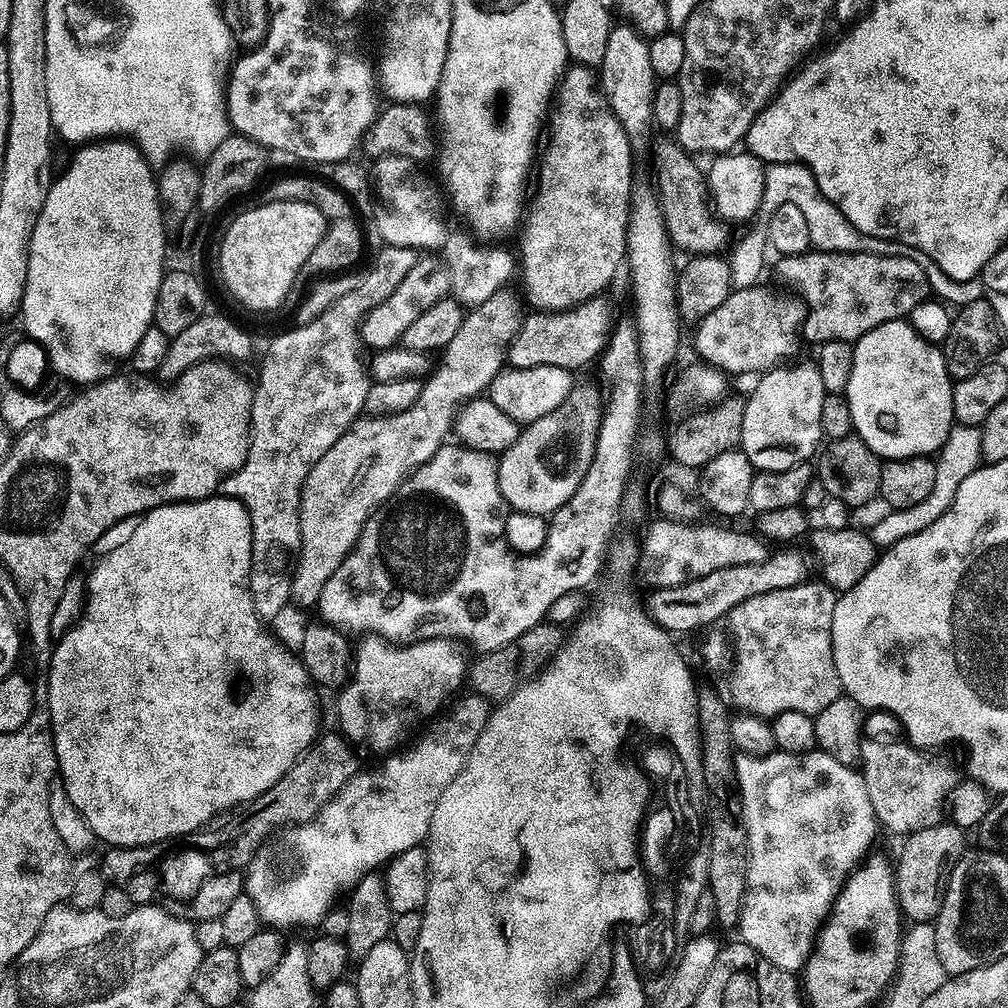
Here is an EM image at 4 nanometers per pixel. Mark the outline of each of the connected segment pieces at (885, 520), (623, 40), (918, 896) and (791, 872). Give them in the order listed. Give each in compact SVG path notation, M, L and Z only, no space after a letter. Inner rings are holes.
M956 424L950 430L940 451L935 453L934 459L936 461L936 477L934 478L934 490L930 490L929 496L922 502L918 502L918 506L885 511L885 516L873 528L870 528L870 535L876 543L877 549L889 548L894 546L894 542L902 542L902 538L906 538L910 534L918 534L922 530L926 530L926 526L930 526L930 522L934 522L934 518L938 518L948 509L950 502L954 502L954 494L958 494L958 486L962 486L964 479L970 478L970 474L974 474L974 470L981 467L982 434L980 429L971 428L965 424Z
M627 26L613 27L610 42L606 42L606 58L602 58L598 75L604 97L608 100L610 110L614 110L618 122L622 122L622 130L626 130L633 153L647 153L650 148L648 135L654 132L652 99L658 83L658 78L650 66L648 40Z
M945 822L913 832L903 841L904 849L900 852L900 861L895 861L894 864L894 883L896 902L900 905L901 913L907 919L909 916L909 921L935 921L944 901L944 890L948 886L948 877L952 875L952 866L966 855L964 836L965 829Z
M777 750L771 752L768 756L745 756L740 754L736 757L736 773L740 783L742 816L746 826L746 834L748 835L748 885L744 891L744 901L740 911L739 939L754 950L758 950L758 954L765 956L774 966L796 974L807 964L808 955L812 953L812 949L816 946L816 937L836 903L845 880L856 871L861 861L873 851L872 843L876 840L876 832L878 833L874 806L870 806L870 794L866 794L866 782L863 775L853 765L838 762L838 758L819 750L803 752L802 754L790 754L789 752Z

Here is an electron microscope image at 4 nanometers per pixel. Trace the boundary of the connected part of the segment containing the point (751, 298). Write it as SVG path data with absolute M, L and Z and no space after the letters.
M737 287L726 298L726 302L718 306L718 310L706 314L706 318L695 325L696 352L700 355L697 357L725 374L763 374L799 354L800 344L796 341L796 335L797 338L801 335L807 315L808 305L799 294L793 294L787 300L772 288Z

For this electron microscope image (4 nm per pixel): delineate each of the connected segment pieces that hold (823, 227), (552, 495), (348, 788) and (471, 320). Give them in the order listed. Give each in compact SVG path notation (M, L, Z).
M799 162L770 164L764 170L763 211L765 213L773 212L779 204L786 202L794 202L794 206L798 206L798 210L802 210L802 214L806 218L806 226L810 230L812 248L817 252L873 252L883 256L905 256L918 262L918 266L922 266L922 274L926 274L929 289L941 301L952 306L969 304L985 295L983 279L955 280L941 270L938 262L934 262L934 258L930 258L930 254L922 254L922 250L918 250L914 246L906 246L899 244L896 240L883 240L874 238L870 234L862 234L841 214L834 202L830 202L824 197L822 190L818 190L818 182L812 171Z
M574 404L568 406L568 412L554 414L554 410L550 410L550 414L538 418L538 422L523 425L514 446L510 446L499 457L498 486L502 490L504 503L508 505L511 511L538 514L548 518L572 497L570 490L574 489L562 488L562 484L558 480L554 480L550 474L544 472L544 468L540 466L540 460L538 460L540 446L544 446L548 440L552 440L558 434L560 422L564 422L564 416L568 416L568 414L570 416L574 414Z
M475 694L467 695L452 709L449 707L443 715L433 719L423 729L425 732L417 744L409 743L403 750L385 755L377 768L365 767L357 772L314 819L285 827L278 844L276 839L269 839L252 853L244 878L244 892L253 900L253 906L265 925L280 930L291 924L319 925L337 903L335 900L340 895L343 897L361 878L387 865L398 853L425 843L430 818L434 806L438 806L438 800L442 798L442 790L446 790L446 786L450 786L450 782L454 782L456 775L464 769L464 760L474 742L478 742L490 715L489 701Z
M508 291L496 292L465 315L462 326L458 326L458 334L454 334L454 338L450 338L448 345L442 349L444 365L441 368L439 365L423 381L418 398L414 406L410 406L410 410L389 416L357 419L338 438L338 442L334 442L334 446L330 446L330 450L326 450L326 454L322 454L322 458L314 462L300 491L300 555L296 557L292 569L293 605L303 610L315 609L319 605L322 586L326 586L326 582L330 582L330 574L334 574L334 570L342 566L368 517L396 493L396 488L408 473L425 464L449 439L460 405L466 400L479 397L487 389L489 382L500 373L501 368L505 367L508 346L522 323L520 300Z

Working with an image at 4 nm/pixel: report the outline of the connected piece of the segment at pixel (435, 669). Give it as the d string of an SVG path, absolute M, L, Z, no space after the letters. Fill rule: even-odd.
M371 634L365 635L361 640L364 641L360 645L357 643L354 648L350 679L343 688L339 689L337 695L340 696L336 700L336 716L340 719L341 728L339 731L355 745L369 744L374 751L380 752L379 754L388 754L405 743L404 735L415 724L423 725L431 721L445 707L444 699L463 680L465 683L466 660L464 664L463 654L456 649L459 647L450 640L419 640L417 644L399 646L383 640L381 636Z

